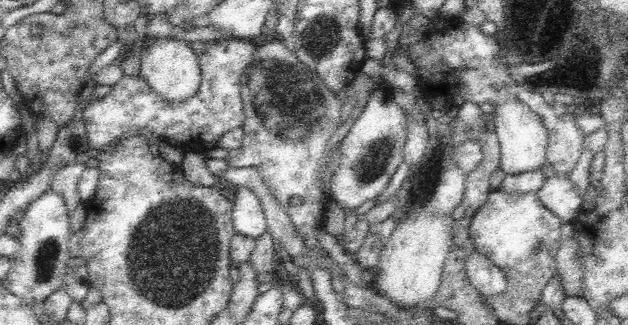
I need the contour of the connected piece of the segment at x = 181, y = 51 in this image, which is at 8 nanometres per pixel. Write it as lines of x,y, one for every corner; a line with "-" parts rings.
177,35
162,39
149,38
140,53
140,79
146,81
154,93
168,102
185,102
184,100
192,98
200,89
200,56
188,44
188,41

